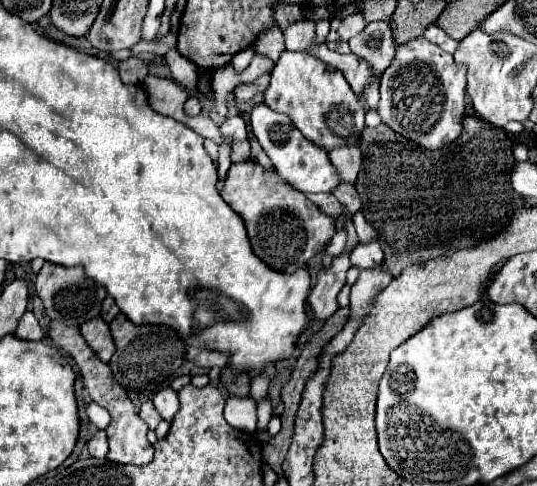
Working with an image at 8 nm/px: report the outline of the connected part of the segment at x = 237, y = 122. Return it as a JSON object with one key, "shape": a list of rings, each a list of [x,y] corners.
{"shape":[[[240,114],[226,118],[224,124],[220,126],[220,130],[222,130],[222,134],[226,136],[228,142],[240,142],[240,140],[246,140],[248,138],[246,120]]]}

